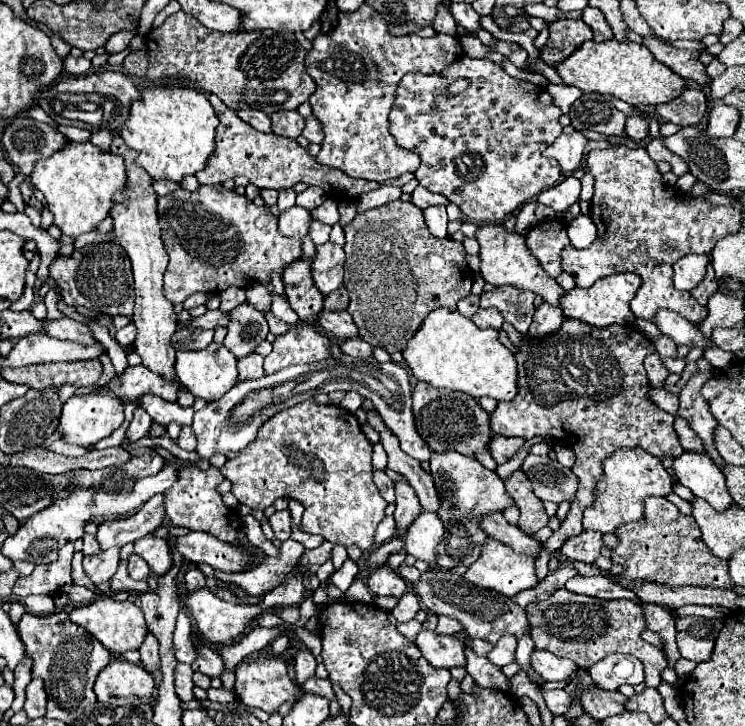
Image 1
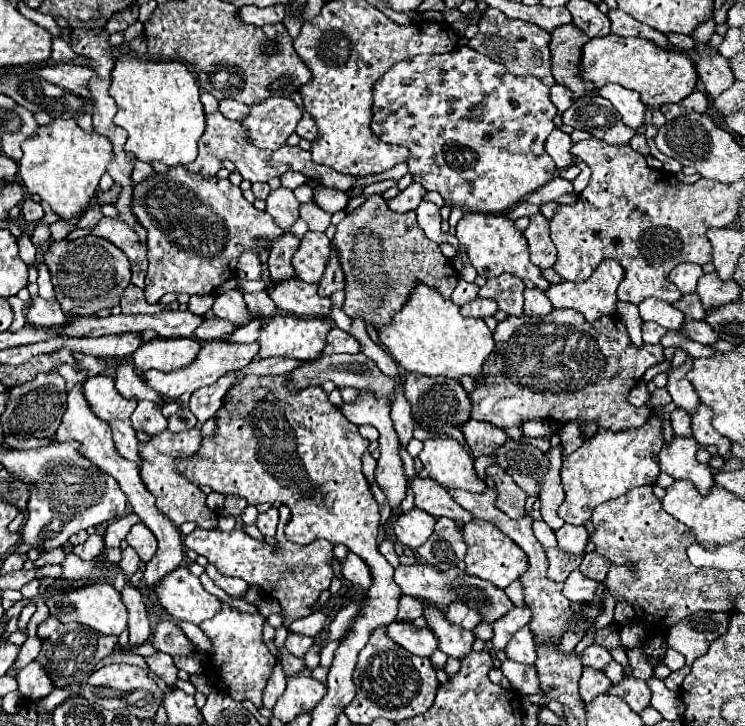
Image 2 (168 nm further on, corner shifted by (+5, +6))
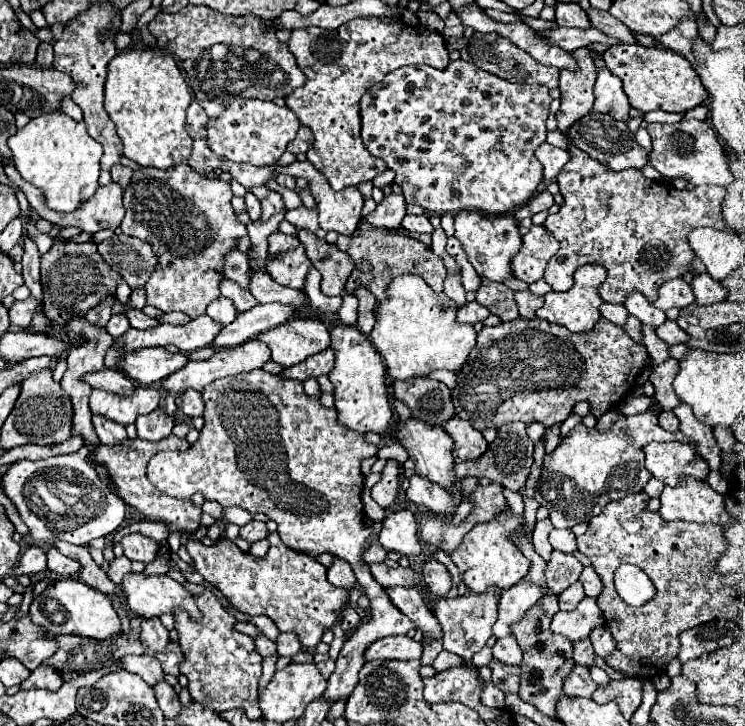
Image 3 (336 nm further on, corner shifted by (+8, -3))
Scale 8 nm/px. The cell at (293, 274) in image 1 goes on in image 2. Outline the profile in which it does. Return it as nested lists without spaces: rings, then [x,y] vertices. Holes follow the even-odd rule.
[[[286,232],[286,236],[282,236],[282,240],[274,240],[274,248],[270,248],[270,258],[268,258],[272,280],[282,282],[282,280],[294,278],[294,268],[292,268],[290,260],[292,260],[298,244],[300,244],[300,240],[292,232]]]

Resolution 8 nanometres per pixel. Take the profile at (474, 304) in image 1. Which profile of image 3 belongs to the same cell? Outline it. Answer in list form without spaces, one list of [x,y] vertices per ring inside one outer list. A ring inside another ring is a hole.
[[[447,275],[447,279],[445,279],[445,295],[447,295],[449,299],[453,299],[457,307],[463,307],[463,305],[467,303],[467,299],[465,299],[465,289],[463,289],[463,285],[461,285],[461,277],[459,277],[459,275],[455,275],[455,277]]]

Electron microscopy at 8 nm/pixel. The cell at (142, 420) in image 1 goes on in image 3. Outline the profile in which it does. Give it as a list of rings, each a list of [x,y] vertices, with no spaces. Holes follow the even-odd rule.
[[[155,409],[155,411],[147,413],[147,415],[139,415],[135,425],[137,425],[137,433],[139,433],[141,439],[161,441],[161,439],[171,435],[171,429],[173,429],[175,421],[165,411]]]

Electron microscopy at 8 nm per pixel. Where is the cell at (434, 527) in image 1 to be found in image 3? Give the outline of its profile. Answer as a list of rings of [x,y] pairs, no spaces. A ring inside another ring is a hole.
[[[409,509],[389,513],[383,519],[383,529],[379,535],[379,541],[387,551],[397,551],[405,557],[417,557],[423,551],[419,525]]]

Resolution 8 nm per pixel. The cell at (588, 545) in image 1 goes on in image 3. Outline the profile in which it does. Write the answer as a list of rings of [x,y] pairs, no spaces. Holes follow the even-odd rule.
[[[553,529],[549,533],[549,543],[553,545],[553,549],[563,551],[563,553],[575,553],[577,551],[575,535],[571,529]]]

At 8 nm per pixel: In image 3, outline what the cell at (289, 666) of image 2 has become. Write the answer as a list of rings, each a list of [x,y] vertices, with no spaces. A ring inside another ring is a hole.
[[[257,637],[255,639],[255,645],[257,645],[257,649],[259,649],[259,653],[263,655],[263,657],[277,657],[277,645],[271,641],[271,639],[267,639],[267,637]]]

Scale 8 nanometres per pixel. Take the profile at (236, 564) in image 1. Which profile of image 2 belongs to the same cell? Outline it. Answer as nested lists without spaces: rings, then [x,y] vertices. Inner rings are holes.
[[[280,506],[278,512],[280,522],[276,530],[276,546],[266,546],[266,542],[246,536],[242,528],[234,528],[230,532],[222,532],[218,528],[214,530],[198,528],[184,538],[184,544],[196,554],[208,558],[208,562],[214,564],[222,576],[242,578],[250,586],[258,586],[262,594],[278,600],[278,604],[282,606],[284,626],[288,628],[296,618],[310,616],[316,610],[320,592],[330,588],[330,582],[334,578],[330,560],[334,558],[334,554],[332,544],[328,540],[316,540],[308,546],[288,542],[284,536],[284,526],[290,522],[290,510],[286,506]]]

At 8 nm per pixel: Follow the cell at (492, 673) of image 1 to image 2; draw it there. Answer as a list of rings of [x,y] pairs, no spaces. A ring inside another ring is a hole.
[[[424,604],[424,618],[426,618],[426,628],[430,628],[434,632],[434,636],[438,638],[438,648],[452,656],[452,658],[462,658],[472,650],[472,642],[474,642],[474,634],[458,628],[456,624],[450,624],[444,616],[442,608],[436,608],[432,604]]]

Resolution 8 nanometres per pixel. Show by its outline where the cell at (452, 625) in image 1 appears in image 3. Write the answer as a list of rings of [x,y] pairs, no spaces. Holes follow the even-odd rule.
[[[489,589],[481,595],[461,595],[455,599],[439,599],[435,605],[435,617],[443,627],[443,649],[459,655],[467,665],[471,665],[473,653],[481,651],[487,639],[493,635],[491,627],[497,621],[497,591]]]

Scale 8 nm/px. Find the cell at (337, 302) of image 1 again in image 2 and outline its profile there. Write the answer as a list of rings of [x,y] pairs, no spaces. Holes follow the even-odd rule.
[[[332,246],[332,254],[330,254],[328,264],[326,264],[326,272],[324,272],[322,280],[320,280],[318,294],[320,296],[330,296],[336,290],[344,290],[344,272],[342,272],[342,266],[338,262],[338,252]]]

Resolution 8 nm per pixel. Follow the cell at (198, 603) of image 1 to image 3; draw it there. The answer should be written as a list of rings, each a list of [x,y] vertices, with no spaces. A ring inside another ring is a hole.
[[[131,573],[123,579],[121,583],[121,589],[127,597],[127,607],[141,615],[141,617],[159,617],[163,613],[167,615],[173,615],[175,611],[185,611],[193,621],[199,621],[203,617],[203,613],[199,613],[199,607],[195,603],[195,597],[181,585],[177,583],[175,579],[171,579],[169,575],[151,575],[151,577],[145,577],[143,573]]]

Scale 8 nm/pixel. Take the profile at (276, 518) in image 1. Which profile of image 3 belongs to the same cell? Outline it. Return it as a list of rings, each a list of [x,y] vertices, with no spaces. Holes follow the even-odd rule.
[[[251,521],[251,523],[247,523],[245,527],[241,527],[239,535],[241,535],[247,543],[255,543],[255,541],[265,539],[265,537],[269,535],[269,531],[267,531],[267,525],[265,525],[263,521]]]

